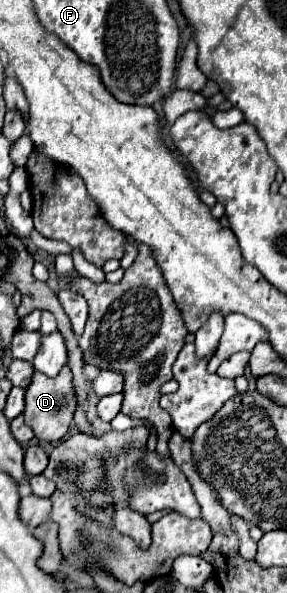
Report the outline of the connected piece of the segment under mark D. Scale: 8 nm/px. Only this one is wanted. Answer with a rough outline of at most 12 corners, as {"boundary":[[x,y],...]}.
{"boundary":[[67,365],[57,377],[33,373],[23,417],[39,441],[71,429],[73,397]]}

